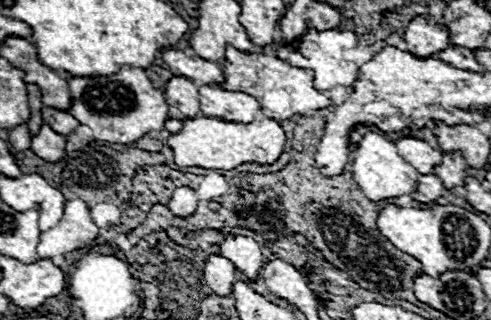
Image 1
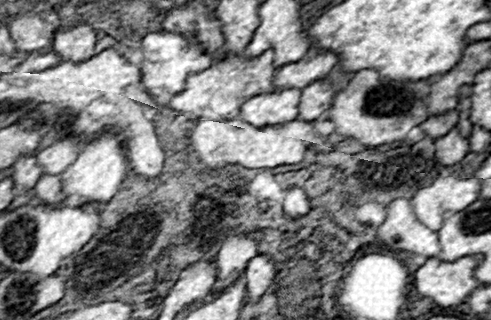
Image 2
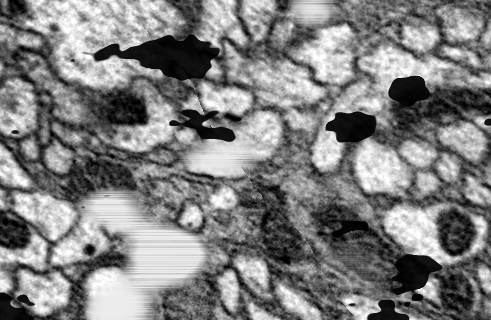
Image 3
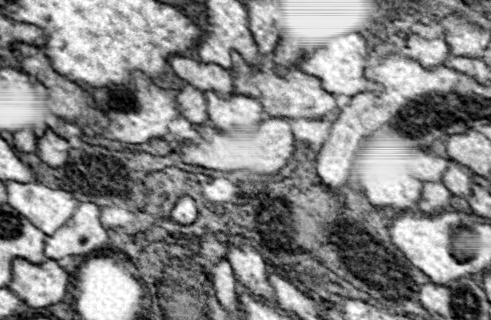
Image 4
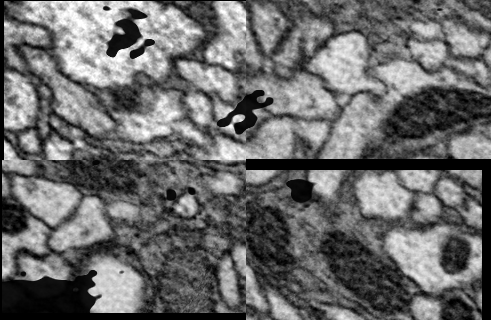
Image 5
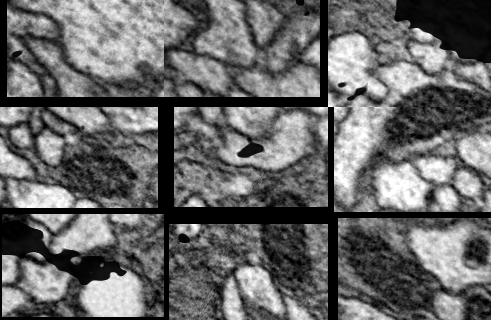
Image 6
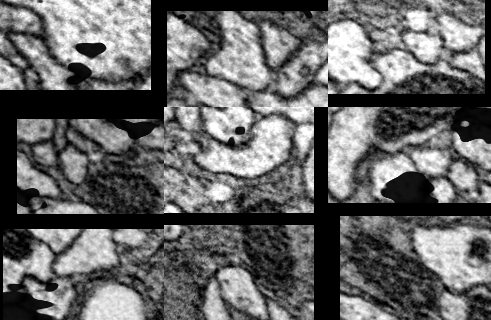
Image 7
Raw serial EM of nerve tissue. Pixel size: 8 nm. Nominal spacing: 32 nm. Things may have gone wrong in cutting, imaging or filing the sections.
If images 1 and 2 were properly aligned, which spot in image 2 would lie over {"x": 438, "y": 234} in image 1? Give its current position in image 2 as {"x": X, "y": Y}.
{"x": 41, "y": 232}

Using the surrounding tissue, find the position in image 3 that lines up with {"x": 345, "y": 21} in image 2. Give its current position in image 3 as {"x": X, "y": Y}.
{"x": 149, "y": 10}

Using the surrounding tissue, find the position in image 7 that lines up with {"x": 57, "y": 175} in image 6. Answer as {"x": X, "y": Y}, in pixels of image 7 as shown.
{"x": 79, "y": 191}

